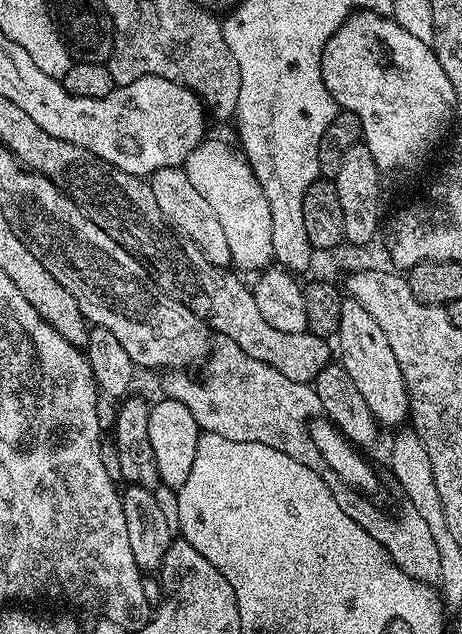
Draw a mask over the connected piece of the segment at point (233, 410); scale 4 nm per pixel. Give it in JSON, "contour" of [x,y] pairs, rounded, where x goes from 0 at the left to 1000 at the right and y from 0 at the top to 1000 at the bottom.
{"contour":[[[481,530],[468,533],[442,576],[444,603],[407,595],[400,585],[359,587],[348,601],[348,620],[359,628],[396,636],[413,648],[435,683],[483,686],[483,692],[509,692],[509,699],[569,699],[569,705],[595,705],[595,711],[613,711],[613,718],[630,718],[630,724],[656,730],[656,737],[673,737],[673,743],[703,757],[716,781],[725,781],[725,793],[734,793],[734,800],[742,800],[742,806],[751,806],[751,812],[760,812],[760,819],[768,819],[768,825],[777,825],[790,838],[810,844],[868,841],[853,853],[835,852],[831,861],[851,886],[879,907],[933,924],[955,916],[955,871],[933,831],[892,789],[877,787],[859,809],[859,822],[848,822],[838,811],[816,809],[792,779],[745,765],[708,733],[699,718],[690,718],[669,669],[693,659],[699,650],[690,623],[675,606],[658,607],[639,604],[639,598],[621,598],[621,591],[595,585],[595,579],[578,579],[578,573],[543,566],[517,541],[500,541]]]}

